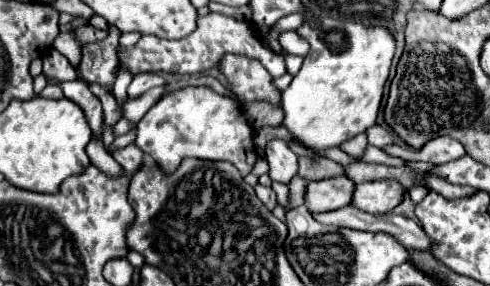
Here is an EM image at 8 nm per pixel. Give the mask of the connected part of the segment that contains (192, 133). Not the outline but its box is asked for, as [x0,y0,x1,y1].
[135,87,257,177]

